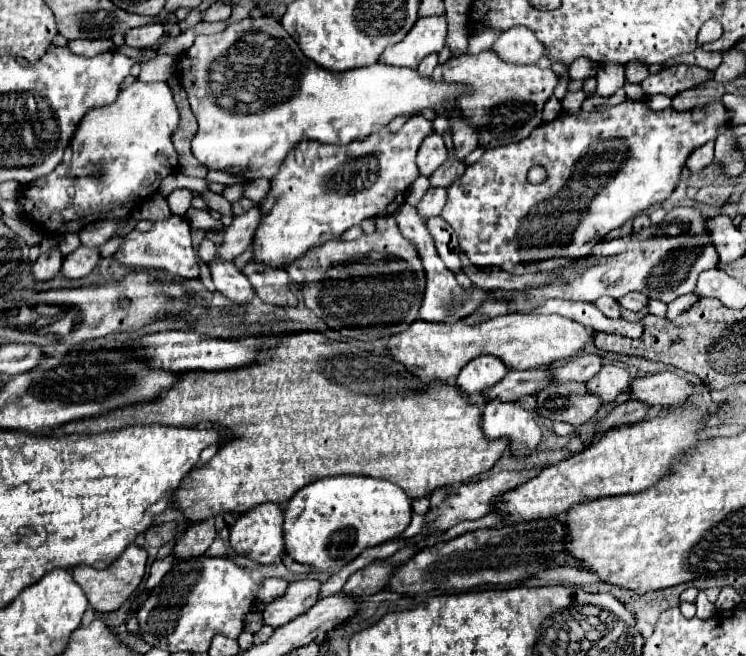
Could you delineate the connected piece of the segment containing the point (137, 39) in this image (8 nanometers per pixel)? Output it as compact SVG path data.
M151 23L151 25L145 25L145 27L137 27L129 33L125 33L125 43L129 47L141 47L141 49L149 49L149 47L157 47L165 37L165 29L163 25L157 25L157 23Z

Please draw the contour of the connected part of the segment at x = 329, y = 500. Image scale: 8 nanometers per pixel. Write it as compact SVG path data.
M365 475L325 477L297 491L297 495L293 495L293 499L287 503L285 525L283 525L285 551L295 561L309 563L317 571L337 571L349 561L353 561L361 551L399 537L407 529L411 521L411 513L413 513L411 499L405 495L405 491L399 485L387 479L375 479Z

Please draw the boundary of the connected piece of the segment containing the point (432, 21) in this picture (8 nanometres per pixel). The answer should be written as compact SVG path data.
M433 15L421 17L409 35L389 47L385 55L381 55L383 63L397 65L397 67L417 67L421 59L429 53L439 53L447 39L447 15Z

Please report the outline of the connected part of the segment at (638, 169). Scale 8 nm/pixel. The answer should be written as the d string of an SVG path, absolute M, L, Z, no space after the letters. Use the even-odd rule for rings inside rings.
M627 99L623 101L621 105L617 107L611 107L611 109L605 109L605 111L591 111L591 113L585 113L585 111L579 111L579 113L561 113L557 119L553 119L551 123L543 123L539 125L527 139L519 141L519 143L509 143L509 145L501 145L501 147L493 147L493 149L487 149L483 153L483 157L469 165L463 173L463 177L459 177L455 183L451 183L447 187L449 191L449 199L443 207L443 213L441 217L455 229L457 237L459 237L459 245L463 249L463 253L471 259L473 265L477 267L485 267L485 265L497 265L501 267L503 271L515 271L515 265L519 263L531 263L531 261L545 261L545 259L555 259L555 257L563 257L563 259L579 259L579 257L585 257L585 253L589 253L593 249L593 245L603 239L609 231L621 227L625 221L641 215L645 209L649 209L651 205L657 205L657 203L663 203L673 191L675 187L679 185L679 179L681 179L681 169L685 167L689 155L705 145L707 141L713 141L719 133L721 127L727 125L725 121L725 107L721 101L709 101L709 105L703 105L703 107L697 107L697 109L687 109L687 111L675 111L671 107L663 109L663 111L653 111L649 109L649 105L645 101L633 101L633 99ZM695 113L703 113L703 117L699 121L695 121ZM533 165L541 165L547 169L547 181L543 185L531 185L527 181L527 171L533 167Z

